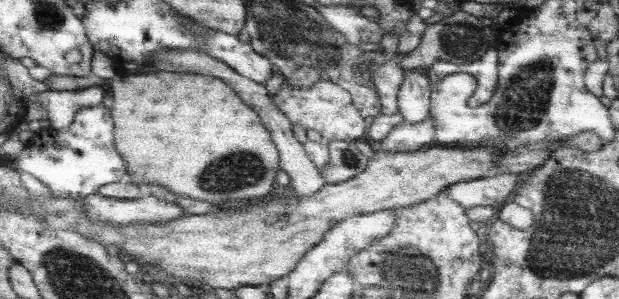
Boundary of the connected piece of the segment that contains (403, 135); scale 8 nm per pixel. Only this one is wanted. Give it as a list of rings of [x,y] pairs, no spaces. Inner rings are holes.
[[[429,114],[418,124],[396,124],[390,133],[378,142],[379,150],[386,152],[412,152],[432,145],[434,122]]]

